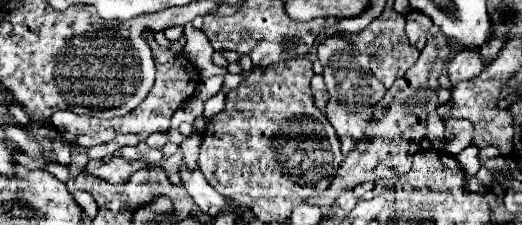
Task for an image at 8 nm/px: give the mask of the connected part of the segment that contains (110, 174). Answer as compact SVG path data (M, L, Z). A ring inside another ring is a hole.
M113 156L109 162L105 162L105 160L89 160L85 170L89 174L93 174L93 176L105 178L105 180L115 184L115 182L127 180L133 172L141 170L143 166L147 166L147 164L141 162L141 160L125 160L121 156Z

